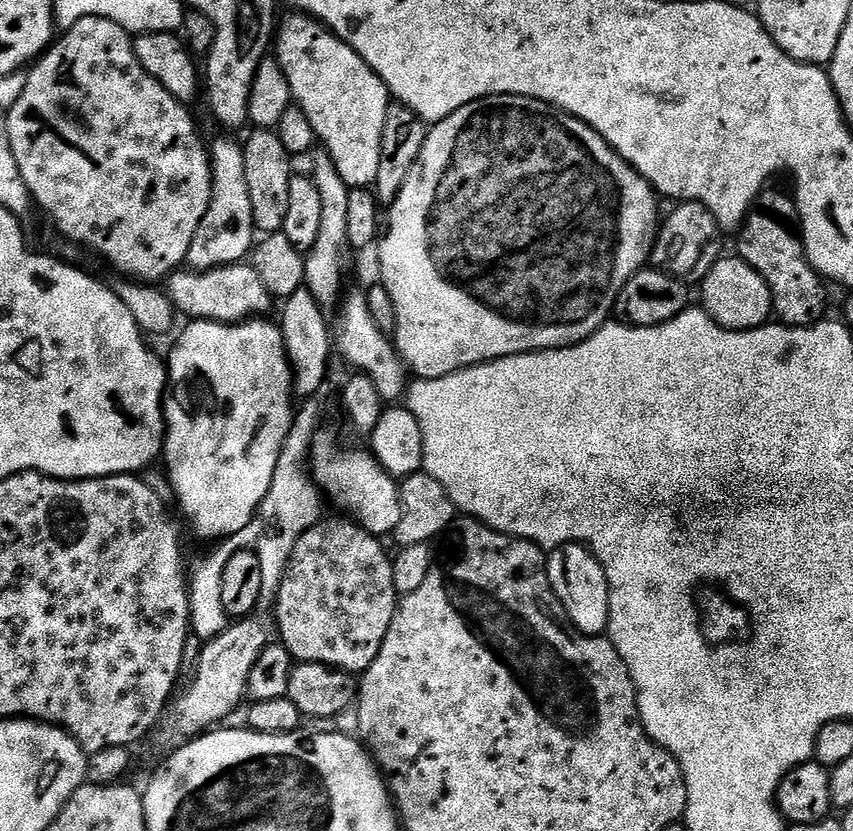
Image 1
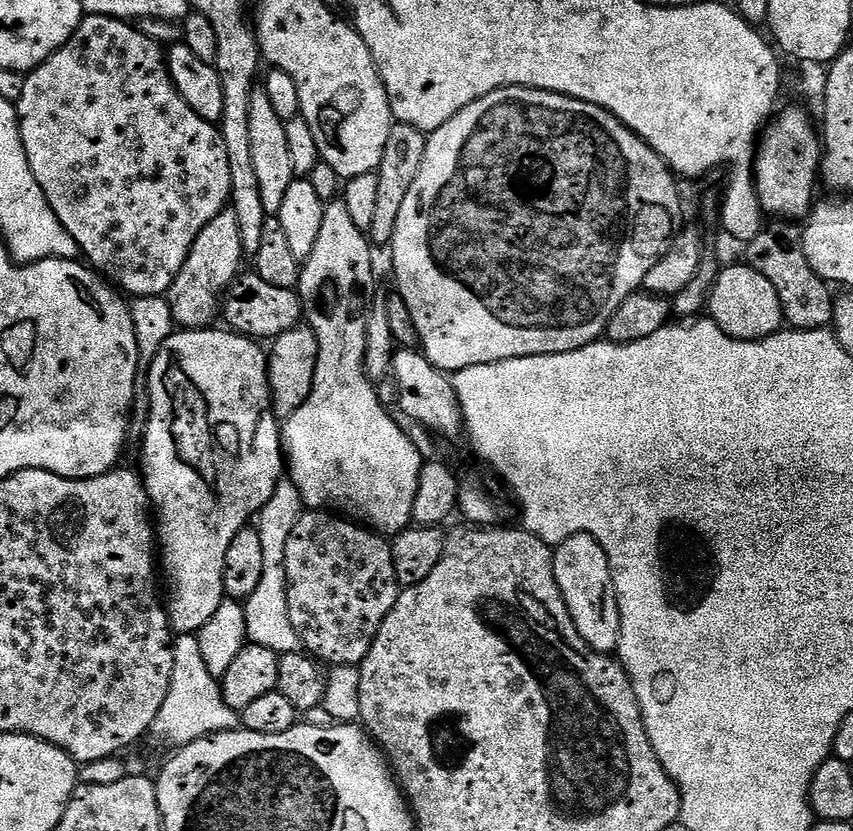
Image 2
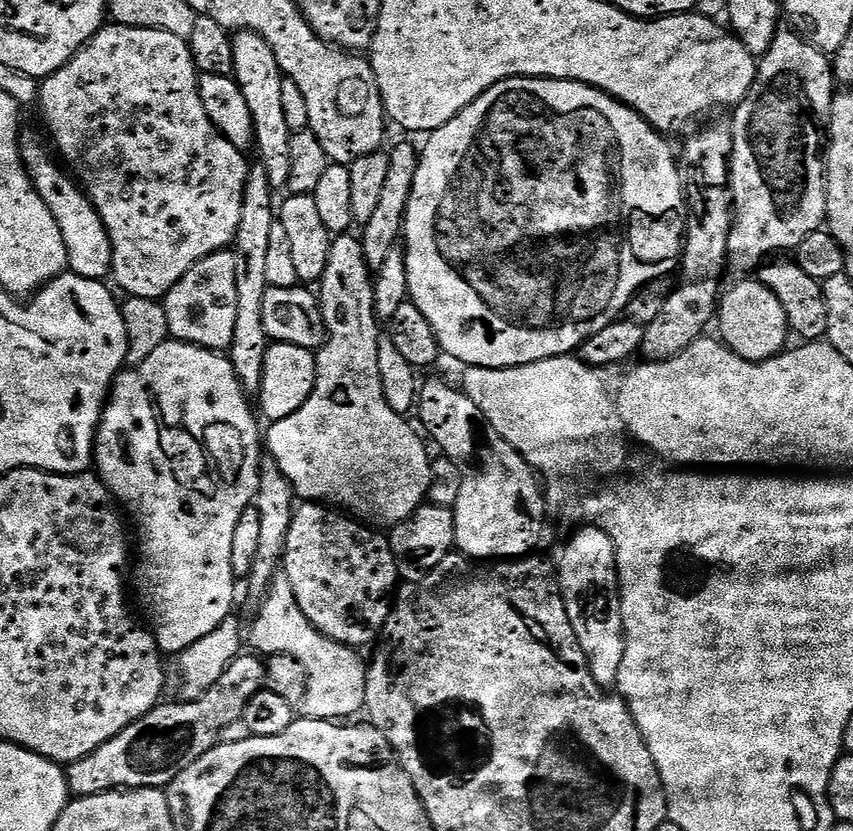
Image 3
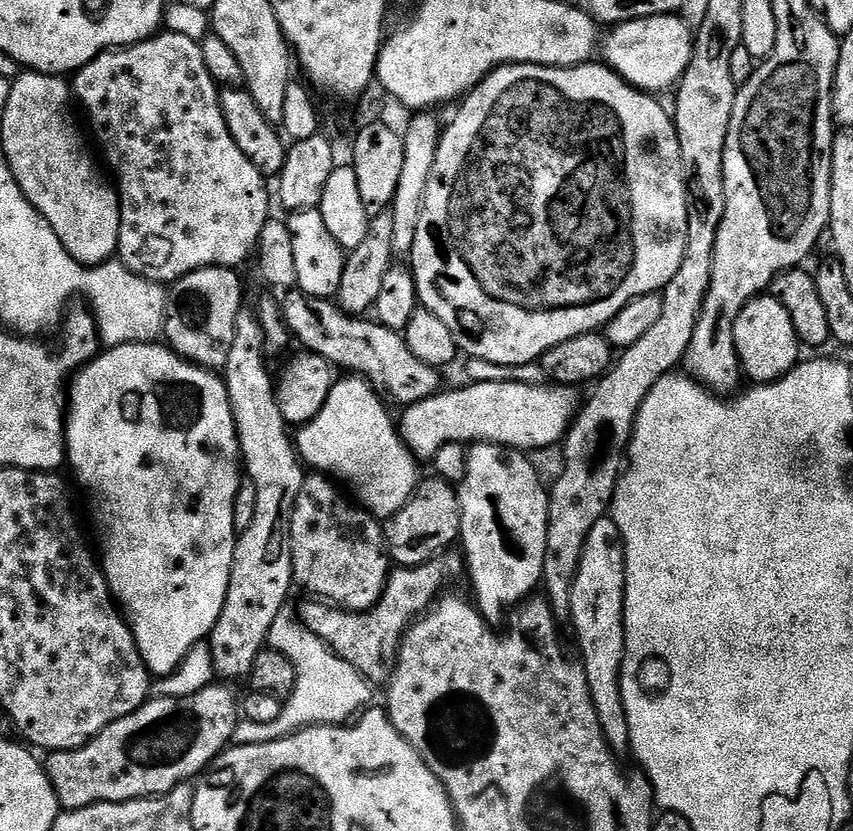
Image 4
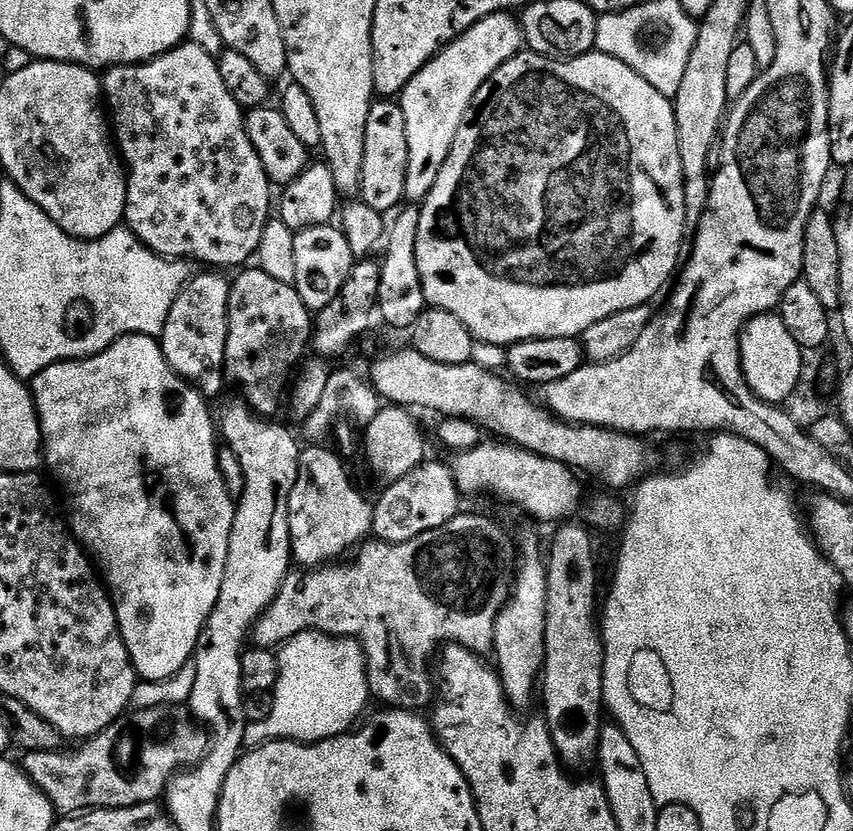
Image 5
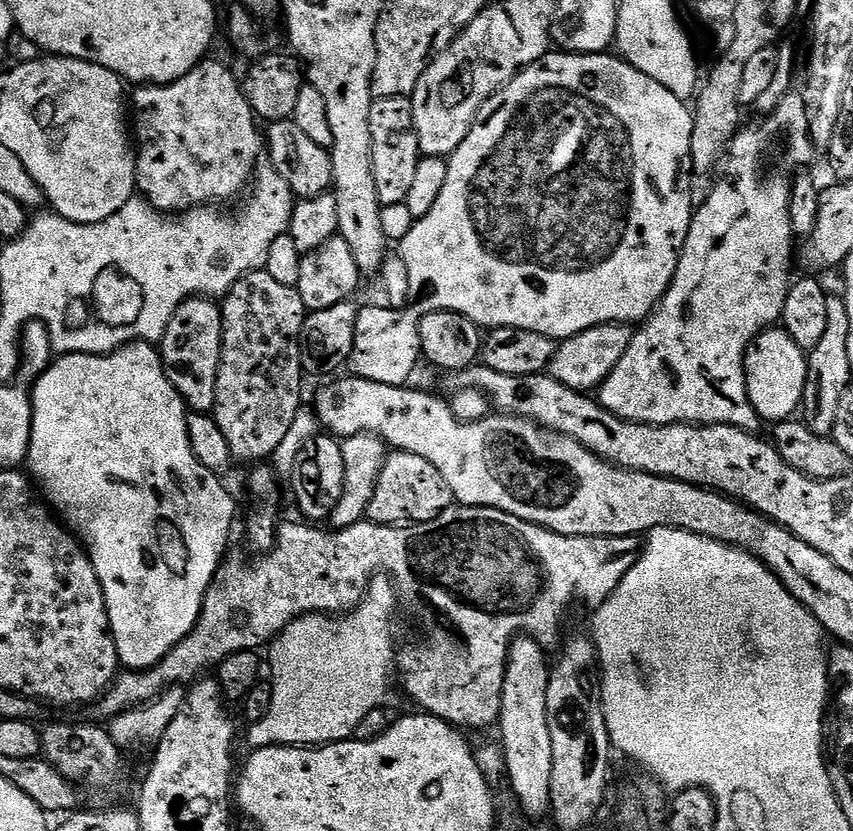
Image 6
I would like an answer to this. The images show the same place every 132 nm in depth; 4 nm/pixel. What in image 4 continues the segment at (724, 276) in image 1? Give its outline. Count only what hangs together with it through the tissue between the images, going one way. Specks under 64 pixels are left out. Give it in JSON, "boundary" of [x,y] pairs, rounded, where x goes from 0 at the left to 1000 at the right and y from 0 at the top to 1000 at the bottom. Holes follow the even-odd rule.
{"boundary":[[[904,354],[885,356],[868,374],[860,387],[860,416],[871,451],[876,456],[878,452],[887,463],[906,462],[940,433],[940,415],[931,397],[931,387],[926,387],[926,378],[921,378],[917,363],[912,363]]]}

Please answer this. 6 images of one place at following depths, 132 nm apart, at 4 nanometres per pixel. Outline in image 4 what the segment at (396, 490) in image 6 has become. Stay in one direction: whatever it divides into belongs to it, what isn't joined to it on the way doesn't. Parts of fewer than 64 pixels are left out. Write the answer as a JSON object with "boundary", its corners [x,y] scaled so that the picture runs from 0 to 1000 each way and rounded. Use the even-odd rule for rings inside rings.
{"boundary":[[[494,576],[488,593],[449,632],[453,664],[461,680],[470,684],[488,684],[501,674],[524,665],[525,659],[539,649],[539,593],[518,576]]]}

